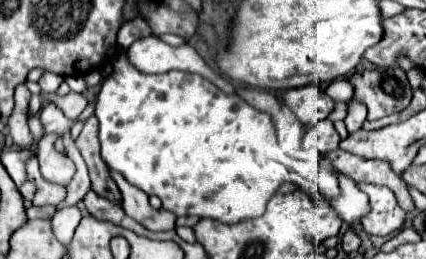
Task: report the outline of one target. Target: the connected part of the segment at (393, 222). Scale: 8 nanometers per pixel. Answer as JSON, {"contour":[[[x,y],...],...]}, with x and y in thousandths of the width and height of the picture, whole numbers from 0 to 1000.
{"contour":[[[843,710],[843,734],[866,757],[866,795],[871,795],[866,826],[852,834],[847,849],[862,903],[908,911],[941,880],[955,819],[937,803],[913,726],[880,718],[880,710]]]}

